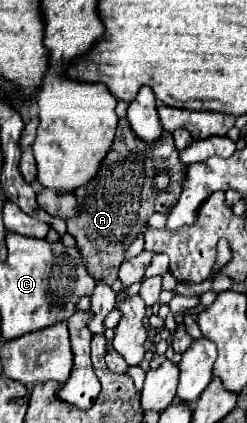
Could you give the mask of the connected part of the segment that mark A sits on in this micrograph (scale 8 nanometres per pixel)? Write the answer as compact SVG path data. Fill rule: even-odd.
M120 123L116 141L102 161L96 179L74 193L82 203L82 215L68 221L68 233L76 239L84 265L94 281L108 281L108 285L114 283L124 251L146 227L152 213L168 213L176 205L180 197L178 185L182 191L184 177L184 163L178 159L178 151L170 137L160 137L156 143L148 145L138 139L126 123ZM158 171L168 171L172 177L172 185L166 193L158 193L152 187L152 177Z

